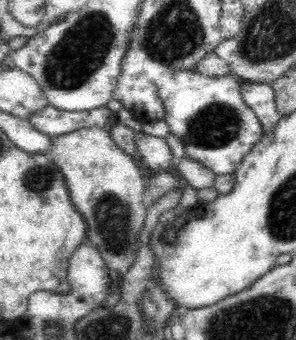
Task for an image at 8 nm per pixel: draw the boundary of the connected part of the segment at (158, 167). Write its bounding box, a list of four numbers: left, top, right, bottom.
[135,132,176,173]

